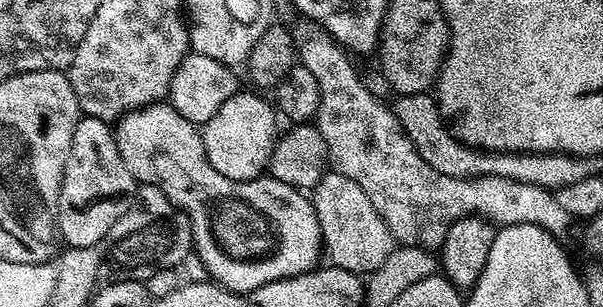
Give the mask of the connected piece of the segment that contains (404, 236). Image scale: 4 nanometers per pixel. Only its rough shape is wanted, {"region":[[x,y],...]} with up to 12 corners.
{"region":[[309,21],[296,55],[320,84],[329,166],[395,244],[441,248],[466,215],[498,227],[572,217],[553,190],[445,176],[346,48]]}

